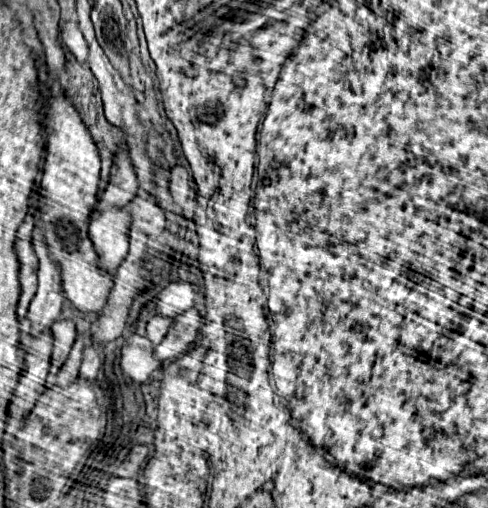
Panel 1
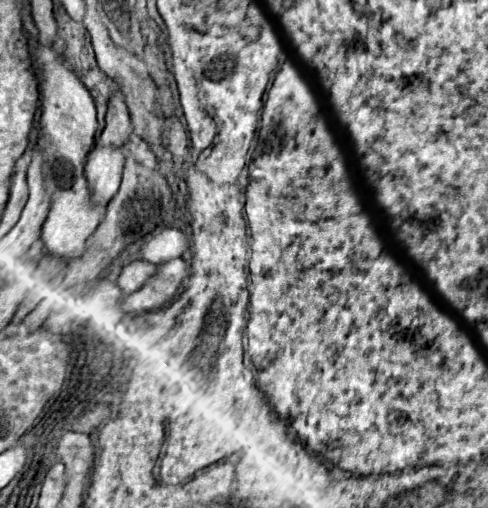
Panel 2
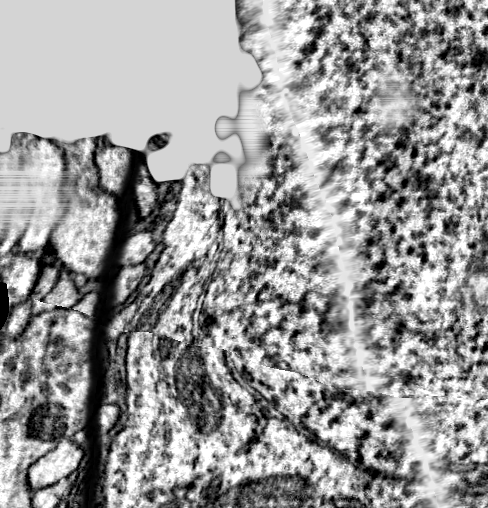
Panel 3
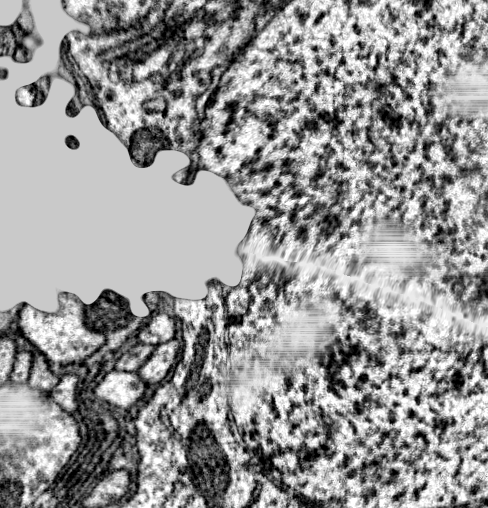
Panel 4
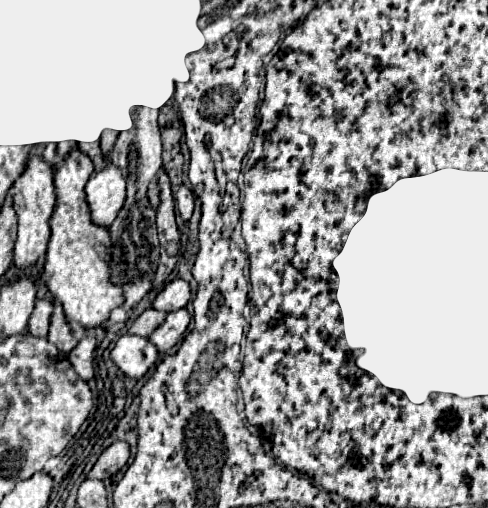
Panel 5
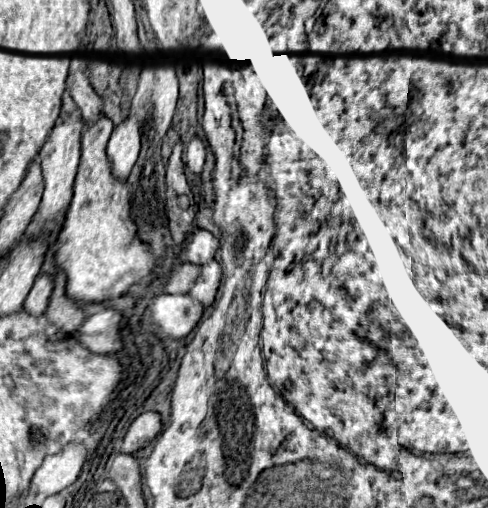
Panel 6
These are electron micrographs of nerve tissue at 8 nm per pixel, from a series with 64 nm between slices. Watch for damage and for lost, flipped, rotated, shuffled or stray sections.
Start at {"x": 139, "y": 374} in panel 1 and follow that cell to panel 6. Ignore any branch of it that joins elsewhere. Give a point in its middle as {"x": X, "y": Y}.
{"x": 180, "y": 314}

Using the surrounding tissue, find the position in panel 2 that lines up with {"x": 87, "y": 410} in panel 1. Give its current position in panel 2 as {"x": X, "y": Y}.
{"x": 45, "y": 362}

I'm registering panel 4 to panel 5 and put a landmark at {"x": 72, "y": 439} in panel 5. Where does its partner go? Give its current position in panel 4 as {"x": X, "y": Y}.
{"x": 68, "y": 468}

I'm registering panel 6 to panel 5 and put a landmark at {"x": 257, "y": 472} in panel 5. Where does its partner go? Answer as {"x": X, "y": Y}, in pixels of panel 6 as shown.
{"x": 285, "y": 431}

